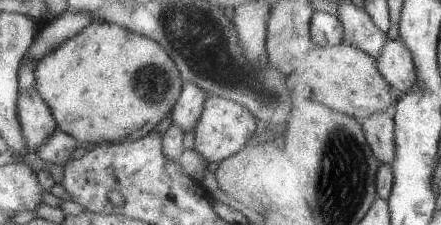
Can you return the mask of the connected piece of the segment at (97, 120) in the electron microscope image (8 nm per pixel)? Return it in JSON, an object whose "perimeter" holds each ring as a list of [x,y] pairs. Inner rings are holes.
{"perimeter":[[[105,21],[90,22],[36,60],[33,78],[33,88],[48,106],[57,128],[87,147],[100,142],[128,143],[148,134],[171,112],[183,82],[174,62],[154,40]]]}

